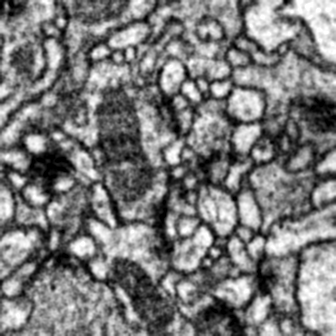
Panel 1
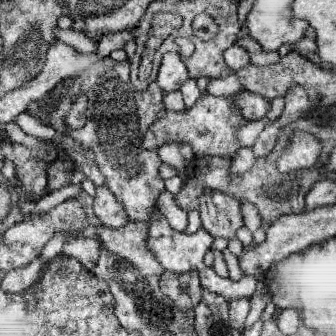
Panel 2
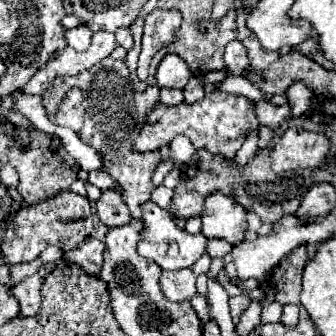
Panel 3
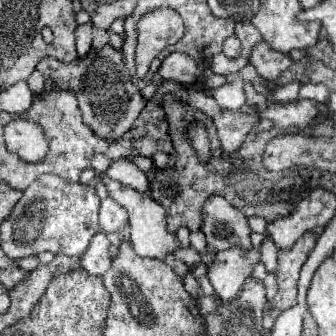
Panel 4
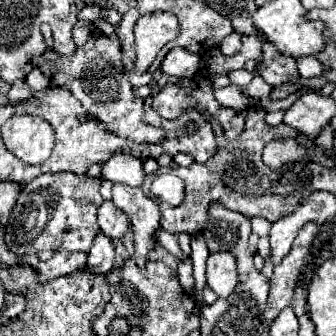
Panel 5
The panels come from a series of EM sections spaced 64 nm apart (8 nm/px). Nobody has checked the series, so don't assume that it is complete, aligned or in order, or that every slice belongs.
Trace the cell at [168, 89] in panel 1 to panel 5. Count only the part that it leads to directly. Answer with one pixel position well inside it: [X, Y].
[180, 63]

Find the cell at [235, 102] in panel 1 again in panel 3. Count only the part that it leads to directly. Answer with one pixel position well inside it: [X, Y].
[270, 116]

